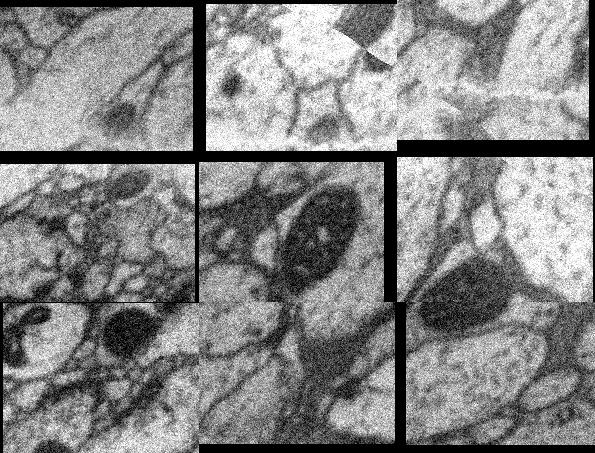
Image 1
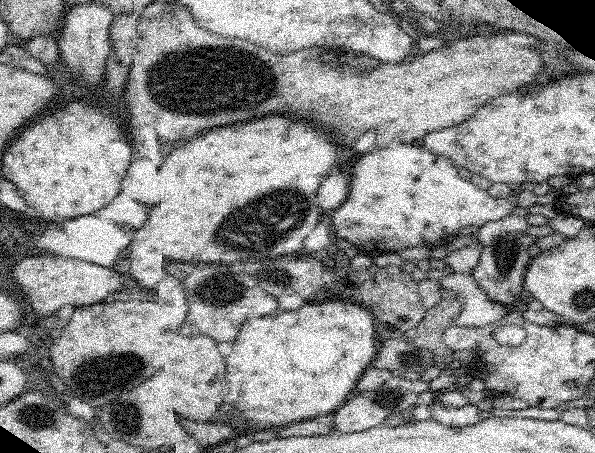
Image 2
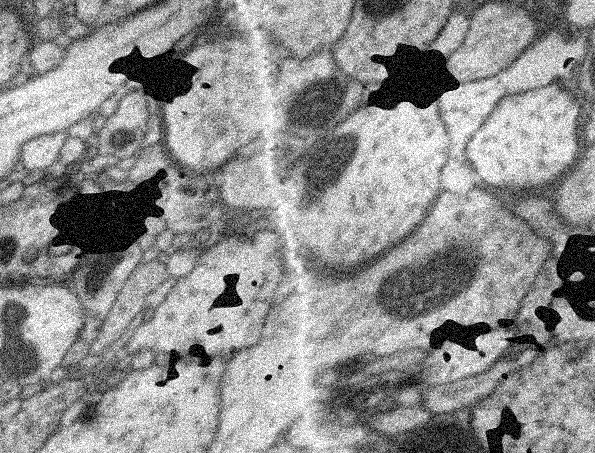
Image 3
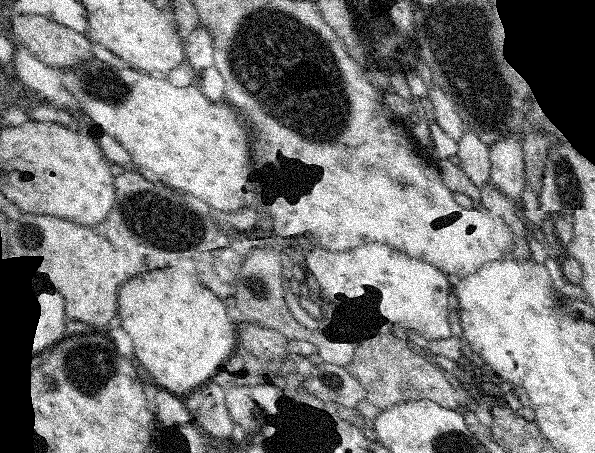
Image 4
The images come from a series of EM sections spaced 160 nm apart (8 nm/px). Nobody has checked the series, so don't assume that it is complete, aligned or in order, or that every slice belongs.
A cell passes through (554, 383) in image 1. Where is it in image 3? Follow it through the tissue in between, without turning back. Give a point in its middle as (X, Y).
(445, 400)

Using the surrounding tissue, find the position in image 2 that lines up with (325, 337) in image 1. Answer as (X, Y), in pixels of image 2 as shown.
(351, 114)

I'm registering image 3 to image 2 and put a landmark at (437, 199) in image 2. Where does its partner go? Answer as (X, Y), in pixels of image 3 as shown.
(187, 322)

